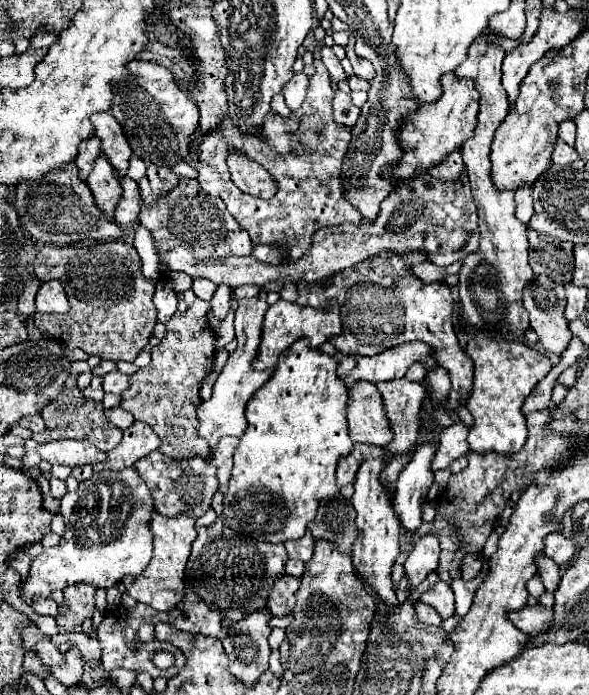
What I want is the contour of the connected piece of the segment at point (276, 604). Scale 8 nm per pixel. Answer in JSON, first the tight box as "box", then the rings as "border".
{"box":[267,575,299,617],"border":[[[283,575],[279,581],[275,581],[271,595],[269,595],[269,605],[267,609],[275,617],[285,617],[291,615],[295,607],[295,591],[299,589],[299,579],[291,575]]]}

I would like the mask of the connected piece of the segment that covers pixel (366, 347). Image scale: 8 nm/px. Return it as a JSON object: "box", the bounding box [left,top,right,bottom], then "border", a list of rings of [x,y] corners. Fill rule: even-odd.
{"box":[297,253,473,413],"border":[[[377,253],[341,273],[331,277],[331,283],[297,283],[297,305],[307,305],[313,309],[327,309],[333,299],[341,309],[343,333],[333,335],[329,343],[337,347],[343,355],[377,355],[385,347],[393,347],[407,341],[425,341],[433,347],[433,359],[437,365],[445,367],[451,375],[451,395],[449,411],[453,413],[459,399],[467,399],[473,383],[473,361],[459,347],[453,329],[453,293],[445,281],[423,283],[413,277],[413,265],[427,261],[425,253]]]}

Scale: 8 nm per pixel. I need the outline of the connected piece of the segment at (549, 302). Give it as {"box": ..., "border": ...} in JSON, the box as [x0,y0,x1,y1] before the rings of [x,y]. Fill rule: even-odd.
{"box":[523,277,573,355],"border":[[[535,277],[535,281],[525,287],[523,303],[529,311],[531,329],[539,335],[545,351],[561,355],[573,337],[563,315],[567,303],[563,287],[549,277]]]}

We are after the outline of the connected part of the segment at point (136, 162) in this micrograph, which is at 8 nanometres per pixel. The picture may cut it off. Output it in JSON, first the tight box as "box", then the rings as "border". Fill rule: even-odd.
{"box":[127,157,145,181],"border":[[[131,157],[131,167],[129,167],[129,171],[127,171],[127,177],[131,177],[131,179],[135,179],[135,181],[141,181],[143,179],[143,175],[145,175],[145,163],[139,159],[139,157]]]}

